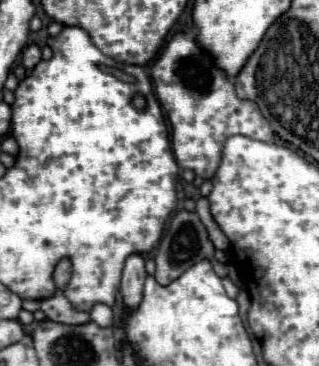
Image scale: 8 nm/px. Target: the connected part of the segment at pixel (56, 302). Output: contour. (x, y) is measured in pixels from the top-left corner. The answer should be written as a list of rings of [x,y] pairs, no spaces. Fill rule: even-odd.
[[[56,293],[50,299],[42,299],[40,307],[46,313],[46,317],[50,321],[56,321],[56,323],[78,325],[78,323],[88,323],[90,321],[90,315],[84,313],[84,311],[74,311],[72,305],[68,303],[68,299],[62,293]]]

